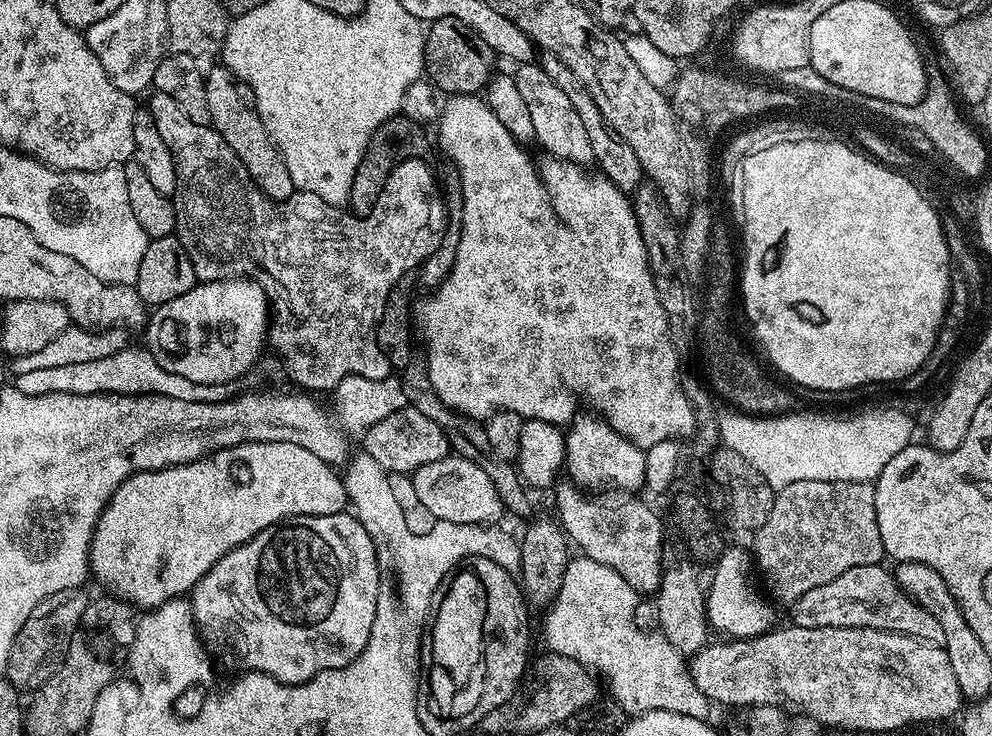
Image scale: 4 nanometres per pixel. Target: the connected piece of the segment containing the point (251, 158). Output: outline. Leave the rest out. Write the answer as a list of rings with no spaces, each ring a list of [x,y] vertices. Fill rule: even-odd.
[[[217,66],[208,68],[204,77],[206,86],[206,103],[210,105],[210,118],[212,129],[221,136],[238,154],[238,162],[246,166],[246,174],[266,194],[270,200],[286,201],[295,194],[298,189],[294,186],[294,178],[290,178],[290,170],[286,170],[286,162],[282,154],[274,146],[266,126],[256,109],[254,90],[238,74],[234,74],[229,68]]]

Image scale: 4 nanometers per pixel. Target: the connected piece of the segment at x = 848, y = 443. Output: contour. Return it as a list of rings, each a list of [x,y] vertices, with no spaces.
[[[880,408],[877,412],[867,412],[867,410],[864,410],[861,411],[855,418],[837,418],[835,416],[813,414],[808,410],[797,410],[786,416],[766,417],[750,416],[735,410],[724,411],[719,413],[720,435],[722,437],[723,447],[729,448],[730,450],[738,450],[738,454],[742,454],[742,458],[749,460],[749,462],[751,462],[769,482],[776,486],[793,484],[795,480],[863,480],[865,482],[872,482],[875,481],[878,474],[882,474],[882,466],[886,466],[886,462],[890,462],[890,458],[894,458],[894,454],[898,454],[898,450],[902,450],[908,444],[913,443],[914,440],[914,436],[912,436],[911,418],[908,417],[906,413],[899,412],[896,408]]]

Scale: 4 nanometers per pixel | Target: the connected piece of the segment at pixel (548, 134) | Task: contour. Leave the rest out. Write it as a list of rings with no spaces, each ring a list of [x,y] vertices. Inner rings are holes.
[[[531,62],[519,65],[515,69],[514,77],[518,91],[522,94],[527,109],[530,110],[531,122],[534,122],[535,143],[541,144],[552,155],[549,157],[555,158],[557,161],[571,162],[577,166],[584,166],[584,163],[589,163],[592,160],[592,151],[590,150],[590,138],[586,138],[586,126],[582,126],[582,118],[578,118],[578,110],[574,110],[570,98],[566,98],[566,93],[559,86],[554,86],[550,74],[546,74],[546,70],[541,68],[539,63]]]

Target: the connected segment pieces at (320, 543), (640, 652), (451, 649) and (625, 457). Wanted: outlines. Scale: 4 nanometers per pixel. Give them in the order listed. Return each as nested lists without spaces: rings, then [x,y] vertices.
[[[347,511],[325,516],[290,516],[286,520],[271,524],[254,538],[230,550],[221,560],[214,562],[211,570],[196,583],[196,587],[190,593],[192,623],[196,625],[196,631],[199,632],[204,647],[217,657],[224,656],[226,663],[237,664],[240,670],[261,672],[283,684],[301,684],[307,680],[313,680],[320,672],[346,666],[351,660],[358,658],[358,654],[362,654],[372,633],[374,622],[378,619],[378,609],[382,603],[380,564],[376,561],[377,541],[374,536],[374,541],[372,541],[372,536],[373,533],[364,527],[364,523]]]
[[[585,556],[577,557],[569,559],[568,566],[563,572],[560,592],[546,610],[548,612],[544,620],[544,638],[549,646],[547,649],[553,655],[578,661],[589,671],[598,673],[602,678],[604,676],[609,681],[613,699],[629,714],[670,710],[671,713],[708,720],[711,717],[712,703],[702,694],[702,690],[694,685],[687,665],[682,665],[684,660],[681,653],[676,651],[659,629],[648,630],[636,622],[639,593],[605,563],[596,562]]]
[[[469,569],[457,571],[445,599],[435,609],[430,640],[435,664],[456,682],[466,681],[483,661],[485,616],[486,590],[482,582]]]
[[[583,414],[577,415],[575,419],[573,419],[570,427],[567,429],[567,432],[566,432],[566,441],[565,441],[566,472],[567,472],[567,475],[569,474],[572,475],[572,476],[569,476],[571,483],[579,486],[581,489],[584,489],[584,490],[592,490],[588,488],[620,488],[616,490],[619,490],[621,493],[624,493],[624,494],[632,494],[632,493],[635,493],[637,490],[643,489],[644,488],[644,475],[646,474],[646,451],[645,449],[639,448],[637,444],[635,444],[634,442],[630,442],[622,434],[618,434],[599,415],[596,415],[596,414],[591,414],[591,415],[592,416],[583,416]]]

